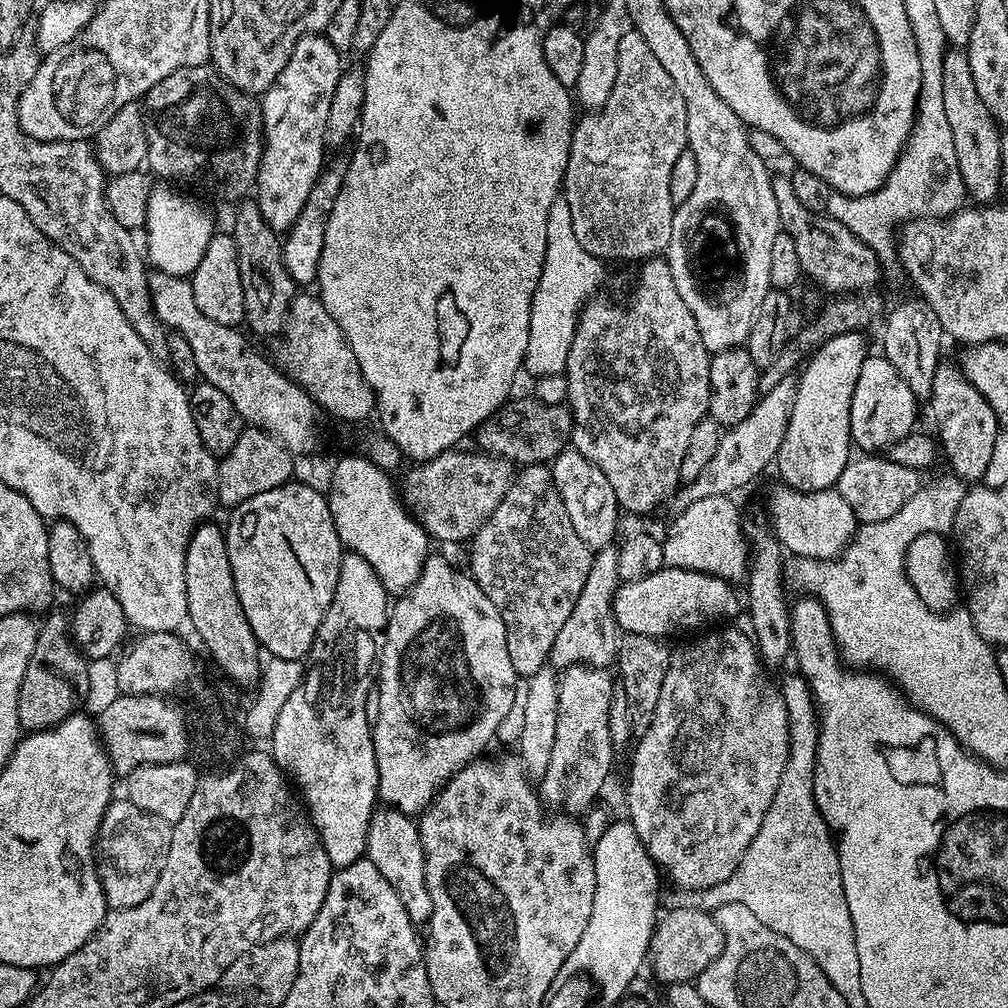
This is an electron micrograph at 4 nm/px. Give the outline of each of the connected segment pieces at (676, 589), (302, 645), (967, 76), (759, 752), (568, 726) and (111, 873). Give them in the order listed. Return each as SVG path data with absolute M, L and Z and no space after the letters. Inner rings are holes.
M663 567L658 569L654 574L650 574L646 578L638 578L637 580L625 580L621 583L620 587L617 588L615 596L612 597L612 609L614 610L614 618L616 619L616 625L620 628L621 633L624 634L642 634L643 636L654 636L657 638L669 638L675 632L684 632L687 628L696 628L699 624L712 624L708 626L716 626L721 622L732 622L739 612L742 612L742 596L735 592L733 585L729 581L718 578L717 576L711 576L705 572L691 572L685 568L670 568Z
M287 482L246 498L233 507L230 514L224 541L234 590L238 590L238 602L242 602L242 614L246 614L246 622L250 622L257 644L268 656L303 661L312 650L318 626L322 626L322 618L334 598L340 573L342 545L331 517L328 497L308 485Z
M950 50L942 62L942 91L946 118L954 137L954 150L958 153L958 170L966 186L968 196L977 205L984 206L995 201L1002 191L1002 139L1001 125L996 123L990 110L986 110L982 97L974 86L974 74L970 74L968 53L964 50Z
M724 626L712 630L709 636L696 640L693 644L684 644L673 651L668 658L666 678L662 678L662 694L658 694L658 706L654 706L654 718L650 718L650 726L646 734L635 741L632 752L632 769L628 772L628 813L627 819L634 826L638 838L652 855L656 867L665 877L668 876L680 887L681 893L701 892L704 888L718 886L718 882L726 882L730 874L734 874L734 866L742 862L742 854L746 854L746 846L754 842L754 834L758 834L758 826L762 826L762 818L766 818L766 810L770 810L770 802L774 802L774 793L778 791L778 781L782 779L782 770L786 770L786 760L790 750L790 730L786 718L786 702L775 687L764 688L764 680L760 677L762 661L753 637L747 631L739 632L736 626Z
M574 664L563 669L559 677L558 730L554 733L554 750L550 750L550 766L546 774L539 777L540 799L549 809L573 818L587 813L597 803L596 795L604 788L604 779L612 772L612 739L610 738L610 694L614 687L614 676L603 668L592 668L589 664Z
M127 798L113 799L102 814L94 849L96 872L109 909L138 906L148 897L154 882L158 882L158 874L162 874L162 866L166 866L171 837L172 825L162 818L138 810Z

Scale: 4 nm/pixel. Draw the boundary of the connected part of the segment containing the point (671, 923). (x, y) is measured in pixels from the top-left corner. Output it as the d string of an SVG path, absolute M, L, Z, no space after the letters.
M677 906L668 913L661 915L656 921L656 929L652 931L652 945L648 947L650 957L650 968L652 972L661 980L664 986L677 984L678 982L692 982L702 974L722 954L724 949L724 935L718 926L715 915L711 912L703 912L701 908L686 908Z

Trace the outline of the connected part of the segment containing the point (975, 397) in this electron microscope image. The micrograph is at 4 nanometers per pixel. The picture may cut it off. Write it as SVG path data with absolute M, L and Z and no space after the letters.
M942 362L936 367L934 386L927 407L932 407L936 419L935 435L938 437L942 456L948 459L951 475L965 482L983 481L986 465L990 462L994 442L1002 435L1000 419L994 414L990 402L974 390L974 386L964 376L959 363Z

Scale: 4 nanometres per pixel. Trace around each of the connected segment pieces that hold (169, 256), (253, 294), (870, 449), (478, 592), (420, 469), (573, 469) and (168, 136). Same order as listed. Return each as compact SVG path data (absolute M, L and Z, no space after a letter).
M153 187L148 199L142 229L143 235L148 235L146 260L157 272L188 278L198 266L198 262L202 262L202 254L206 254L206 246L210 246L210 238L214 234L212 216L198 201L191 200L190 197L183 196L172 188L175 187Z
M255 199L239 201L236 212L236 249L240 252L240 273L242 274L243 323L256 336L279 337L288 319L288 308L298 294L298 286L290 278L284 262L284 249L278 234L262 218Z
M870 354L866 362L862 362L862 374L858 374L858 386L854 386L854 398L850 406L850 434L853 445L864 454L883 453L917 427L916 407L916 396L910 386L906 386L898 370L890 366L883 354Z
M429 555L421 568L420 576L414 582L412 588L406 594L391 605L388 614L388 631L384 634L384 642L380 650L378 661L378 716L372 724L372 741L374 742L374 758L378 762L378 786L380 787L378 796L387 807L396 808L399 812L409 814L419 814L427 808L428 803L433 800L440 788L458 770L462 770L467 764L472 763L481 755L480 752L491 740L497 739L502 718L510 714L510 706L514 706L514 690L518 683L518 677L514 670L514 662L510 662L510 650L506 650L506 626L502 622L502 614L482 594L482 590L477 586L467 571L459 572L454 565L448 564L444 556Z
M462 448L448 449L425 459L404 478L402 499L429 537L442 542L471 539L494 512L498 502L512 484L516 470L512 462L485 452L464 452Z
M565 450L557 454L550 467L554 486L562 498L562 506L566 506L566 514L570 514L574 534L578 534L578 538L582 538L582 542L586 542L586 546L594 550L609 547L617 539L616 523L622 517L622 509L616 500L614 486L610 486L606 474L602 474L602 470L594 466L594 462L575 450Z
M190 66L189 68L183 68L182 70L174 70L174 74L170 74L170 78L162 78L162 82L158 82L158 86L154 86L149 90L148 93L142 98L142 107L144 109L144 125L146 126L146 142L148 143L148 159L146 161L147 167L150 169L153 168L158 175L161 176L161 181L164 182L176 182L172 180L181 180L184 184L193 184L196 188L201 188L204 192L209 192L212 196L217 196L220 200L233 200L233 202L239 201L241 198L247 197L249 193L253 191L256 175L258 174L258 166L260 165L260 155L264 149L264 120L260 116L260 105L249 93L238 90L232 84L227 84L223 78L221 78L219 72L211 66Z

